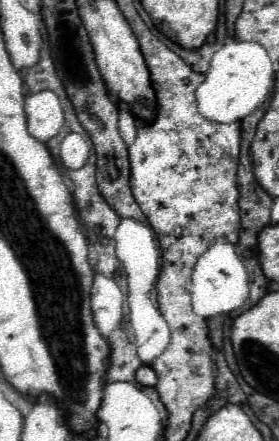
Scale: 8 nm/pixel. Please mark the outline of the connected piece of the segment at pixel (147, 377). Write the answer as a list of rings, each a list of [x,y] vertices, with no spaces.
[[[140,366],[138,372],[136,372],[136,382],[142,384],[142,386],[156,386],[156,374],[150,366]]]

